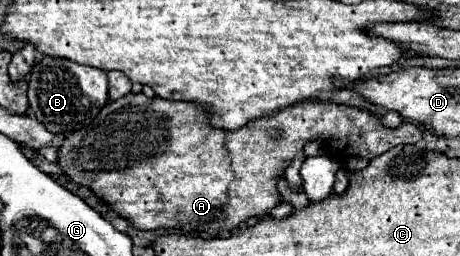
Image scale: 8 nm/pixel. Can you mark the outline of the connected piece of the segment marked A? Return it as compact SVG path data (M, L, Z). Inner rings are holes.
M127 94L127 96L123 96L115 102L107 102L103 106L103 110L99 112L99 116L96 116L86 128L79 130L79 132L73 132L71 136L65 138L63 146L59 146L57 166L73 184L89 188L115 214L123 216L131 226L135 226L139 230L177 228L177 230L183 230L187 234L191 234L191 232L195 232L195 234L217 234L217 230L239 228L241 222L247 222L249 218L257 218L261 214L267 214L271 208L277 206L277 202L281 202L281 194L277 192L277 180L283 176L283 172L289 166L289 162L293 160L293 156L303 150L307 140L327 140L329 152L333 156L341 156L341 152L343 152L343 158L345 158L345 154L349 152L349 156L373 158L373 156L379 156L383 152L387 152L389 148L393 148L397 144L405 144L405 142L411 142L411 145L417 144L421 140L421 130L411 122L401 122L397 128L385 128L385 126L379 124L379 116L373 116L367 110L341 106L341 104L333 104L333 102L317 102L317 100L297 102L291 108L287 106L287 110L279 110L279 114L271 114L271 118L255 118L255 120L247 122L247 126L243 126L241 130L219 130L219 128L211 128L207 124L207 114L199 106L193 106L191 102L171 102L171 100L161 100L161 98L151 98L149 100L145 94Z

